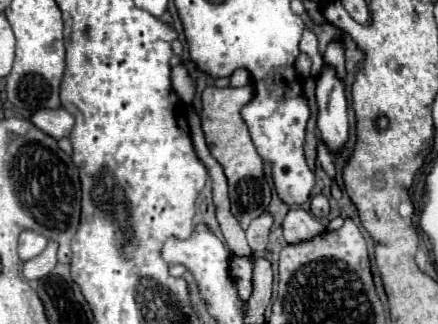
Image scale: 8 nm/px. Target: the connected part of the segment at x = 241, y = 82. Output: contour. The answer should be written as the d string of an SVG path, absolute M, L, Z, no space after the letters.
M237 69L230 77L231 87L242 87L251 82L251 76L245 69Z

